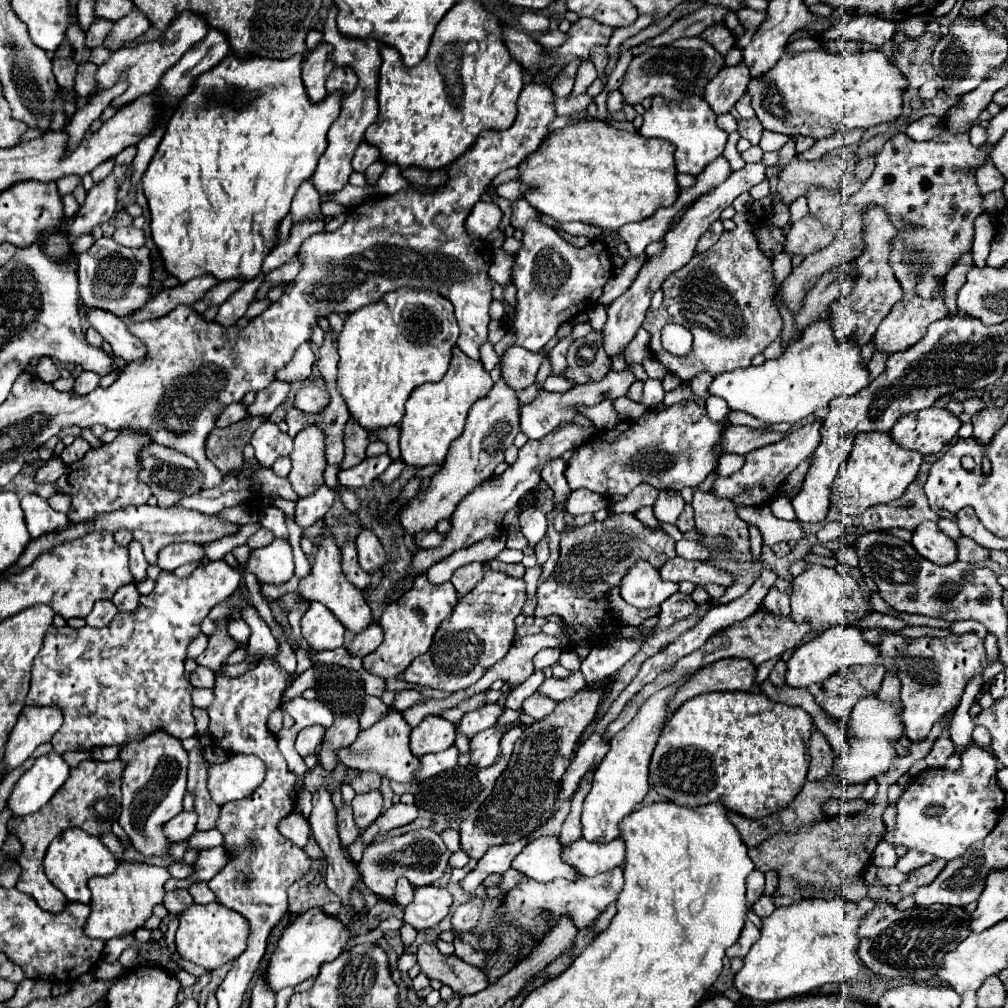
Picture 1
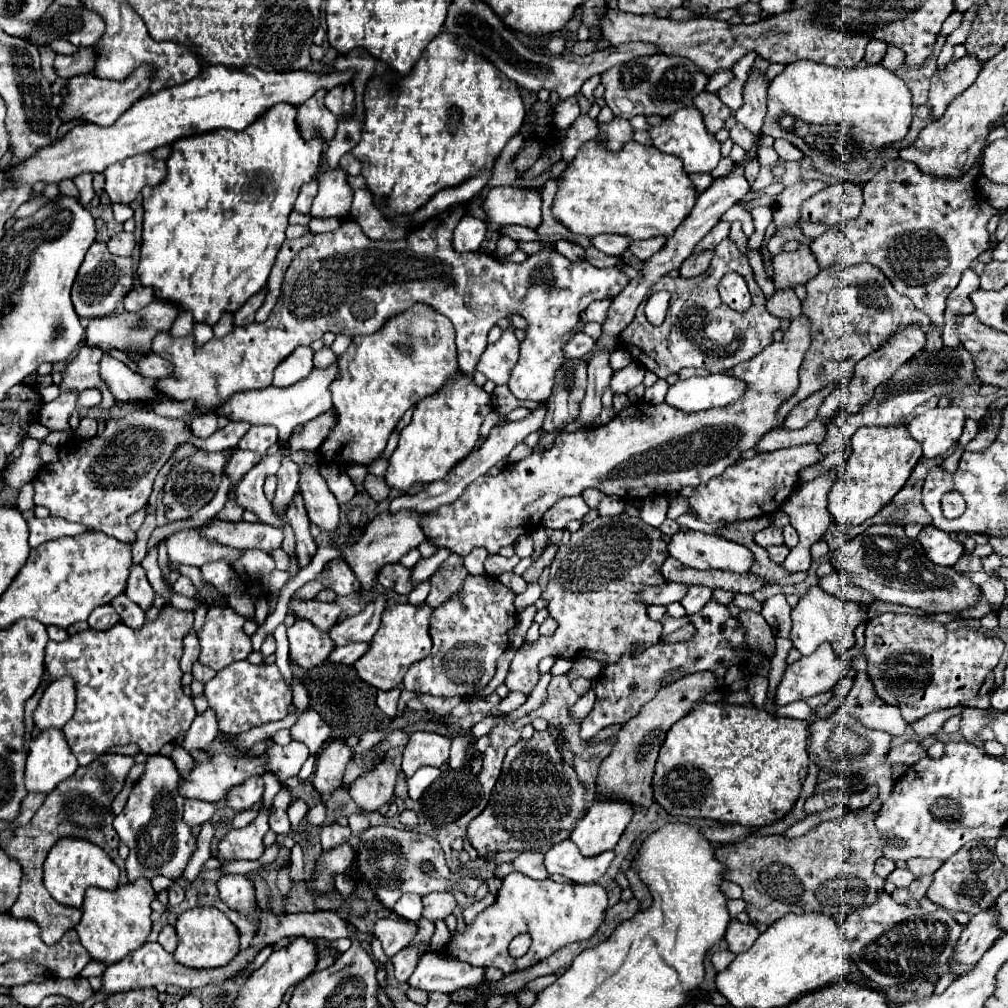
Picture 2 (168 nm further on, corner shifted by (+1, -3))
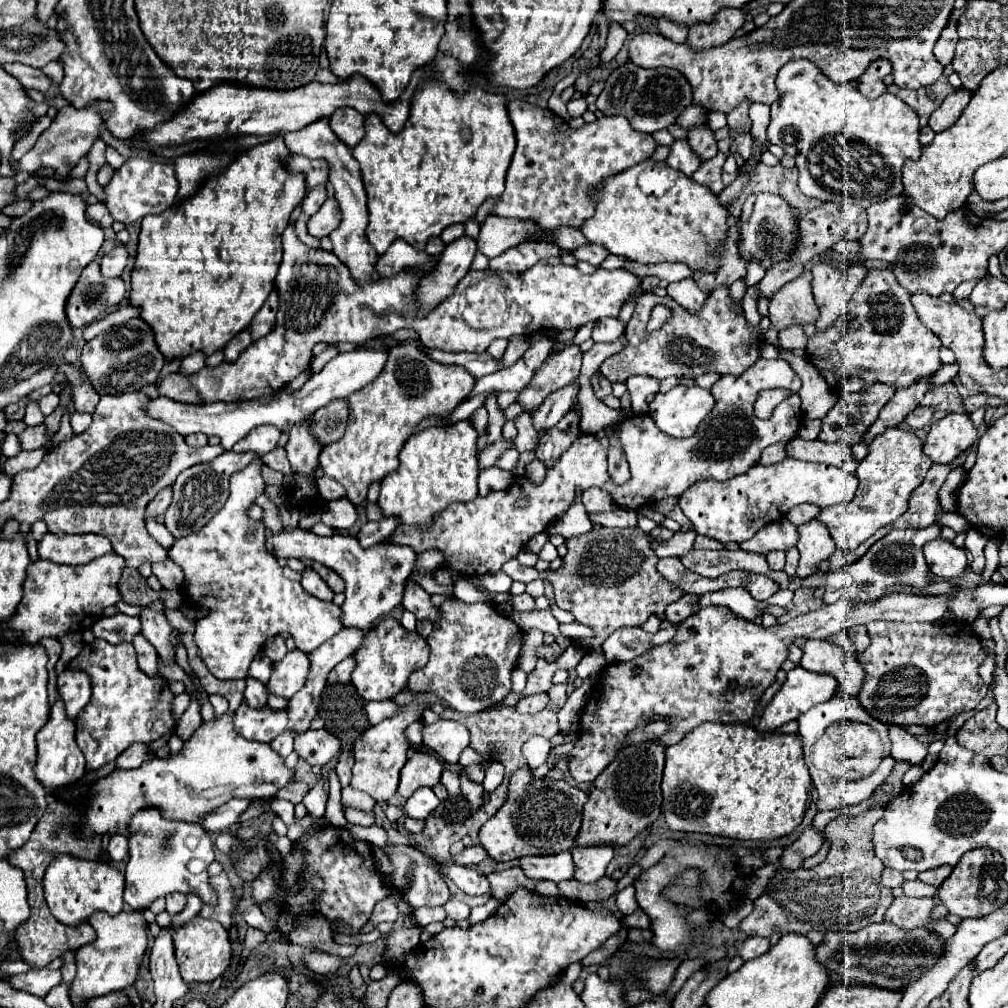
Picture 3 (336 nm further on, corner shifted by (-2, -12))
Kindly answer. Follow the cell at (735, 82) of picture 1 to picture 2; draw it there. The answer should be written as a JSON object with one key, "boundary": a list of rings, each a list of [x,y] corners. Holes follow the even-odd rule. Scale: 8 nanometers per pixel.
{"boundary":[[[699,93],[699,95],[695,97],[695,103],[693,103],[693,105],[701,111],[703,123],[705,123],[705,127],[707,127],[707,131],[709,131],[711,135],[715,135],[719,129],[723,129],[727,117],[731,115],[729,107],[725,107],[725,105],[719,101],[717,93]]]}

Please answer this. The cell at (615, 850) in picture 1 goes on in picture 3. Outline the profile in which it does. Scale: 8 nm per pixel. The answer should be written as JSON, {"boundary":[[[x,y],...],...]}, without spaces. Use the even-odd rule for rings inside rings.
{"boundary":[[[558,852],[550,856],[526,856],[520,860],[520,866],[528,878],[544,878],[552,882],[574,880],[574,860],[570,852]]]}

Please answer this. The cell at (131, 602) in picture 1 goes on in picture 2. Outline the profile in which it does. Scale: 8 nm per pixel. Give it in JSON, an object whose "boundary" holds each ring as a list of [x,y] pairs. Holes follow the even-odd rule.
{"boundary":[[[117,595],[111,605],[115,607],[115,611],[121,615],[121,621],[127,625],[127,627],[133,627],[133,629],[139,629],[143,627],[145,623],[145,613],[139,605],[131,603],[131,599],[127,599],[127,595]]]}

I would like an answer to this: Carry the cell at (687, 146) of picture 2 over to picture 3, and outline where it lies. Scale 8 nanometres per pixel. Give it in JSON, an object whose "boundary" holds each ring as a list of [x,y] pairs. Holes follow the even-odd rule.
{"boundary":[[[680,138],[680,140],[674,140],[674,144],[670,146],[670,154],[666,158],[666,164],[684,172],[686,176],[692,176],[700,168],[702,158],[690,148],[686,138]]]}

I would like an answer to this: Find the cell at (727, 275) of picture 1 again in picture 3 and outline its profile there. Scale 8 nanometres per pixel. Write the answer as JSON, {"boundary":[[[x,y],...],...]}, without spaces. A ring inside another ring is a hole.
{"boundary":[[[716,286],[698,312],[682,308],[676,304],[676,300],[670,300],[670,296],[662,298],[652,292],[644,292],[636,302],[630,322],[626,324],[626,346],[622,352],[612,354],[602,362],[600,374],[604,374],[610,382],[624,382],[634,374],[646,374],[658,380],[668,376],[698,378],[708,372],[742,374],[762,358],[762,346],[764,338],[760,326],[748,324],[742,306],[732,300],[728,286]],[[656,304],[670,306],[674,316],[656,332],[646,334],[646,322],[650,318],[652,306]]]}

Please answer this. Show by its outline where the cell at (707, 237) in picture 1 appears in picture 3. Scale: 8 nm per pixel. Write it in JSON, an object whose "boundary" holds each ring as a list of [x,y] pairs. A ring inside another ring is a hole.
{"boundary":[[[686,278],[686,280],[682,280],[682,282],[668,284],[666,292],[668,292],[678,304],[682,304],[684,308],[688,308],[690,312],[696,312],[696,310],[704,304],[704,300],[706,300],[706,296],[708,296],[708,292],[704,292],[702,288],[698,288],[698,282],[692,280],[692,278]]]}

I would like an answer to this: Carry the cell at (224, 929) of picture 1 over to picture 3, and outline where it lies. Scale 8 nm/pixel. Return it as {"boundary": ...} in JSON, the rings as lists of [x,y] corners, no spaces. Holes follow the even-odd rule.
{"boundary":[[[196,916],[178,928],[174,934],[174,948],[184,982],[214,982],[228,970],[232,962],[232,942],[228,930],[220,922],[202,916]]]}

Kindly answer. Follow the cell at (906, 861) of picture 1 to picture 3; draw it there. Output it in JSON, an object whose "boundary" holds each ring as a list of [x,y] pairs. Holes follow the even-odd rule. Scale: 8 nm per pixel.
{"boundary":[[[940,866],[940,868],[934,868],[934,870],[920,872],[920,874],[918,874],[918,880],[924,882],[924,884],[930,884],[930,886],[940,886],[950,872],[952,872],[950,866]]]}

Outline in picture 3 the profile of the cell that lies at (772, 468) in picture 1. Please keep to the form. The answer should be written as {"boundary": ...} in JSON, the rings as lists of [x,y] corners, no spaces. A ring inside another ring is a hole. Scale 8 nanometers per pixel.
{"boundary":[[[784,458],[782,462],[776,462],[772,466],[756,464],[746,474],[734,476],[728,482],[722,482],[722,484],[718,484],[714,480],[708,480],[704,484],[694,484],[694,488],[690,488],[690,492],[684,492],[680,496],[678,504],[680,504],[682,512],[690,518],[690,522],[694,524],[694,530],[698,534],[716,538],[716,540],[726,544],[726,542],[750,540],[760,528],[764,528],[764,526],[768,526],[776,520],[782,520],[792,506],[810,502],[810,504],[824,508],[824,506],[848,502],[848,500],[854,498],[856,488],[858,488],[858,478],[854,474],[842,470],[842,468],[834,468],[834,466],[828,466],[824,463],[802,462],[802,460],[794,460],[794,458]]]}

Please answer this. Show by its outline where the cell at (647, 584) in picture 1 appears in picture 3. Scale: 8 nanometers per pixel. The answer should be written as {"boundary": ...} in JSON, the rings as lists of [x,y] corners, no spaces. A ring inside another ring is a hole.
{"boundary":[[[684,594],[680,600],[672,602],[666,608],[666,620],[672,622],[672,624],[678,624],[678,622],[686,620],[688,616],[692,616],[694,612],[698,612],[698,596]]]}

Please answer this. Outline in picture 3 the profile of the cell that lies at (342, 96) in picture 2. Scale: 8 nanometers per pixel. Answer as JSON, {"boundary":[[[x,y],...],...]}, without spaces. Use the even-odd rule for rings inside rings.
{"boundary":[[[338,108],[330,116],[330,128],[346,146],[354,148],[364,136],[364,116],[354,108]]]}

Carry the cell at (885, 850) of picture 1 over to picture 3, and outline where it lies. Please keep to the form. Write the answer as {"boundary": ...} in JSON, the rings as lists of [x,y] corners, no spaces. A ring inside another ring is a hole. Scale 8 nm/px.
{"boundary":[[[884,868],[882,872],[882,884],[886,884],[886,888],[896,888],[902,884],[902,874],[898,870],[892,870],[892,868]]]}

